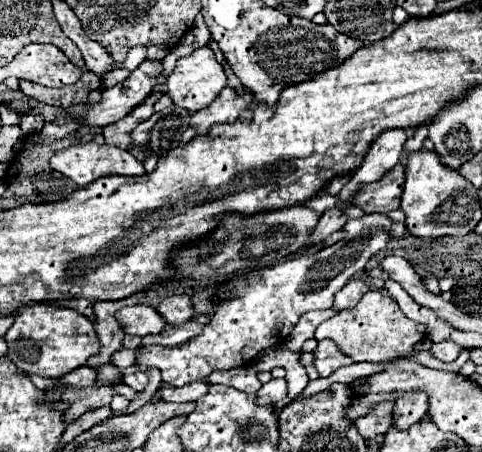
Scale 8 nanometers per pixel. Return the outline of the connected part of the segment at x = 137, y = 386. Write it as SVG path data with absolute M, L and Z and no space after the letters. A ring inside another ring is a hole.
M132 365L132 375L126 375L126 369L122 369L122 383L132 387L134 391L142 391L148 385L148 377L144 371L140 371L138 367Z

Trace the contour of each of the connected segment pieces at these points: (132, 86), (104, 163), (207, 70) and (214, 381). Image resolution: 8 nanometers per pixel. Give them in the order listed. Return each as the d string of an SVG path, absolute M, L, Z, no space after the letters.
M166 49L160 51L160 59L146 59L142 61L128 79L114 85L112 89L102 91L102 101L98 105L88 105L88 113L80 119L84 125L112 125L118 119L126 117L134 107L144 103L154 89L158 87L158 75L164 71L162 59Z
M94 141L90 143L76 143L76 145L70 145L68 149L62 149L58 151L52 159L50 159L50 167L66 177L70 177L78 187L86 187L90 185L92 181L100 179L100 177L106 177L106 175L126 175L126 177L136 177L136 175L144 175L144 167L142 163L130 153L130 151L124 151L124 149L118 149L114 145L96 145Z
M198 47L192 55L178 59L174 71L166 79L166 87L168 87L166 93L174 99L178 107L184 107L194 113L194 111L208 107L208 103L216 99L222 87L226 87L226 73L224 73L224 67L216 61L210 47Z
M240 367L240 369L228 369L228 371L212 371L206 377L208 385L228 385L242 393L256 393L262 383L256 377L256 371L252 367Z

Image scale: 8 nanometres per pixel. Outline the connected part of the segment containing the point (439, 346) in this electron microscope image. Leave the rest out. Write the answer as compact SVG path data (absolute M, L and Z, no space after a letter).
M446 341L446 343L434 343L432 345L432 353L434 357L438 357L440 361L444 363L452 363L458 359L462 347L458 343L452 343L452 341Z

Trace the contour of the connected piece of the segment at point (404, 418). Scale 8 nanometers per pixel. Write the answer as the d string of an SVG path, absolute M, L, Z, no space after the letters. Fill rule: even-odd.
M412 391L410 395L402 395L392 409L392 423L400 431L410 429L426 415L428 409L426 405L428 405L428 397L422 391Z

